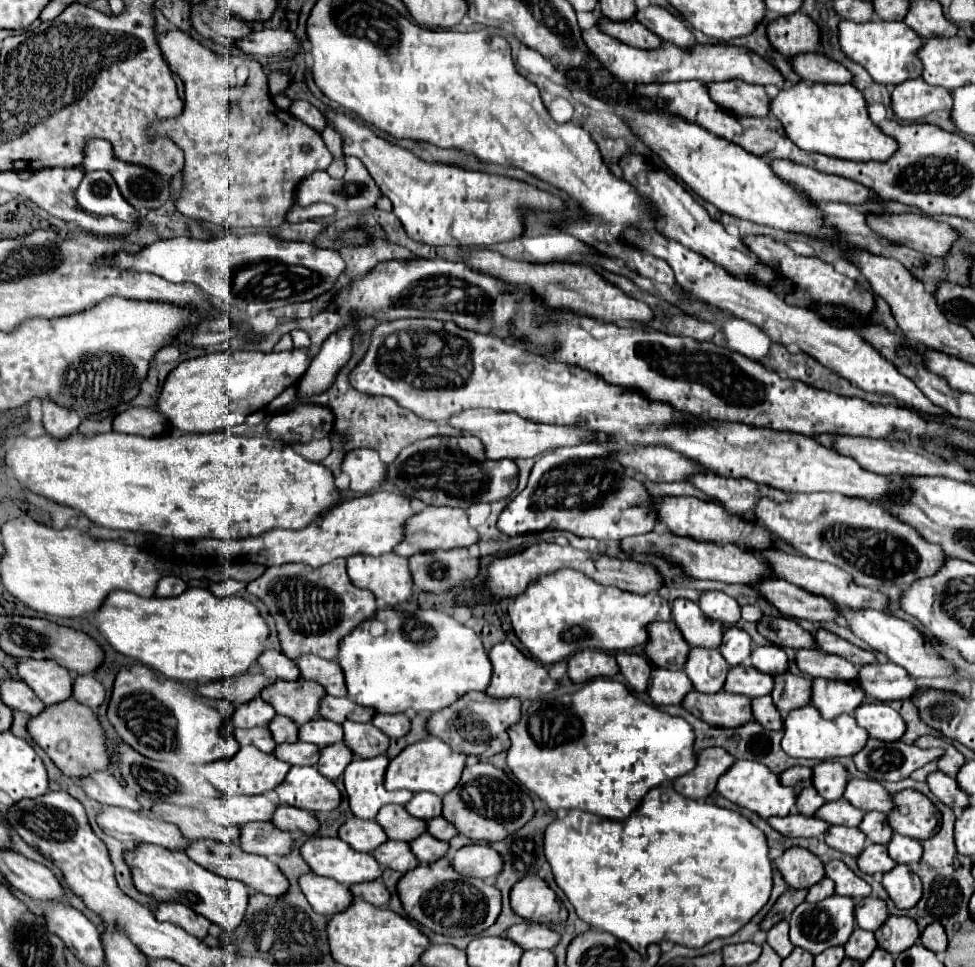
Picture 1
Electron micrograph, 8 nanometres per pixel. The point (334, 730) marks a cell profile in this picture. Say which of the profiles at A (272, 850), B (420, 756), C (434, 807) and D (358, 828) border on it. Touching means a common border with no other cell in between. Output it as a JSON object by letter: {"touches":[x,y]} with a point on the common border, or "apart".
{"A":"apart","B":"apart","C":"apart","D":"apart"}

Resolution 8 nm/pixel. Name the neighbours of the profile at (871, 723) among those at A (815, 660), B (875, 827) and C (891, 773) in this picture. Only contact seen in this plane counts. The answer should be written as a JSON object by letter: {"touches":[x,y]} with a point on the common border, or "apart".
{"A":"apart","B":"apart","C":{"touches":[883,740]}}

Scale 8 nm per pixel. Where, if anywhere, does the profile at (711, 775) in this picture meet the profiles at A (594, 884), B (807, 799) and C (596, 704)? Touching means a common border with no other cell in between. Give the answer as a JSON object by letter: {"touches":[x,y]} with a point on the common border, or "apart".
{"A":{"touches":[682,795]},"B":"apart","C":{"touches":[689,770]}}

